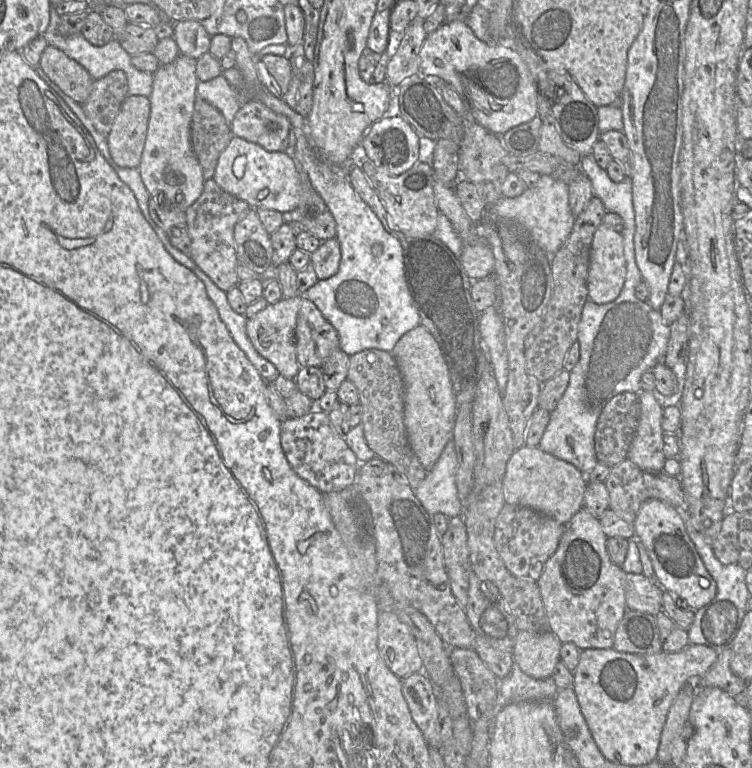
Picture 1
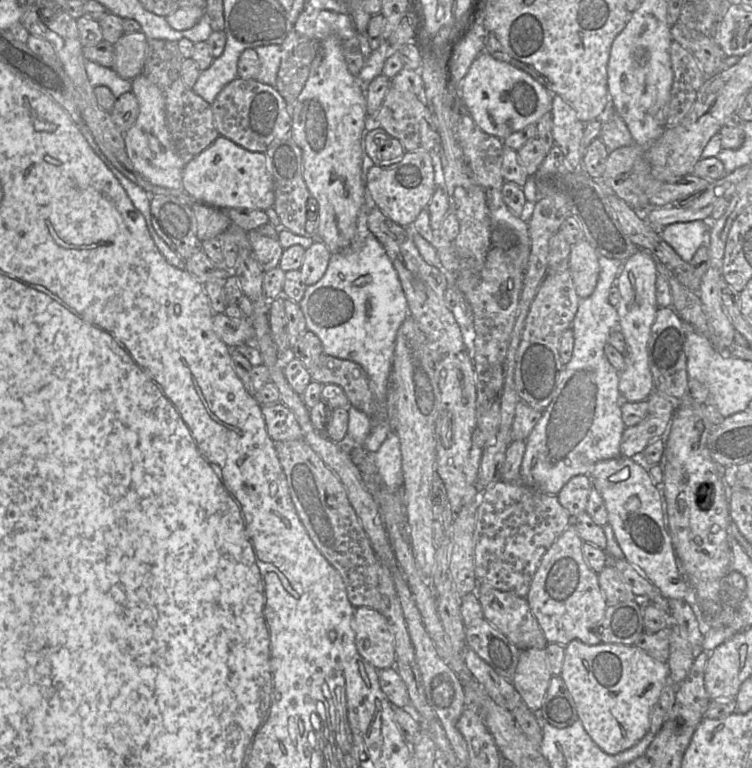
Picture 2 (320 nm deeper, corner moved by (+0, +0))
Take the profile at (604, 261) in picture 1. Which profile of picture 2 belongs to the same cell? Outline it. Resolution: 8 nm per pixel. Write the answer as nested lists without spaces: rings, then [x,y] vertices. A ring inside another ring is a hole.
[[[584,238],[571,246],[569,270],[580,299],[589,297],[599,276],[598,254]]]

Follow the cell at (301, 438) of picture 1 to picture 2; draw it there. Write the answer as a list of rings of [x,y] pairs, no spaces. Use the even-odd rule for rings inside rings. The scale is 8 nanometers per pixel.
[[[281,401],[260,404],[266,430],[273,441],[290,441],[302,438],[294,413]]]

